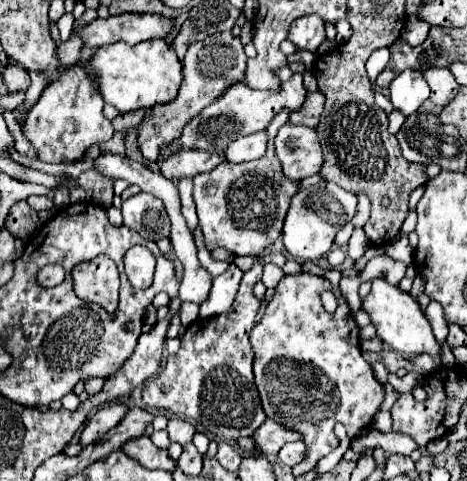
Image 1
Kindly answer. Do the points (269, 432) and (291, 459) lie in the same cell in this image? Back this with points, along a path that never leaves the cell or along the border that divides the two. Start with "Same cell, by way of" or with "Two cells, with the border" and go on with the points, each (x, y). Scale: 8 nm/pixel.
Two cells, with the border (277, 455), (278, 451), (280, 451), (280, 449), (286, 443), (301, 440)

